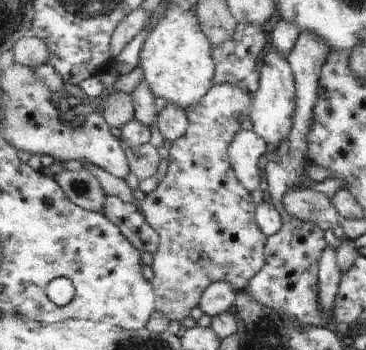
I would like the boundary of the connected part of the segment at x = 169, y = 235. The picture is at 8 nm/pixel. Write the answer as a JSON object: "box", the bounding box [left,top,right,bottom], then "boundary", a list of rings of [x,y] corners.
{"box":[136,84,268,320],"boundary":[[[237,84],[212,86],[202,102],[187,110],[189,126],[183,138],[172,140],[169,150],[169,167],[164,179],[156,189],[145,195],[136,205],[146,215],[147,222],[160,236],[159,252],[152,256],[154,277],[152,285],[156,294],[158,312],[171,320],[185,320],[191,310],[199,307],[203,293],[215,282],[229,282],[237,291],[245,290],[250,280],[259,274],[265,265],[268,236],[256,219],[256,204],[253,194],[247,190],[230,161],[230,146],[243,130],[243,122],[250,118],[254,108],[251,93]]]}

